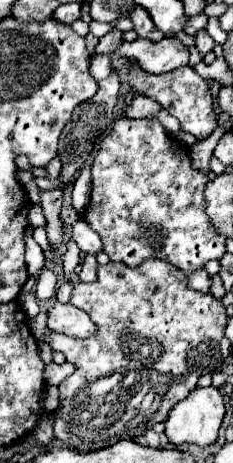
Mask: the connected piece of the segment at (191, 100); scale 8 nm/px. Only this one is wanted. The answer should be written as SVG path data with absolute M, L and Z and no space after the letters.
M132 61L128 87L130 87L132 95L144 95L144 97L150 97L156 103L160 103L170 115L174 115L180 121L182 131L192 133L198 139L206 139L216 129L216 113L212 111L210 87L200 75L196 75L196 71L192 67L180 67L172 73L152 75L152 73L146 73L136 61Z

